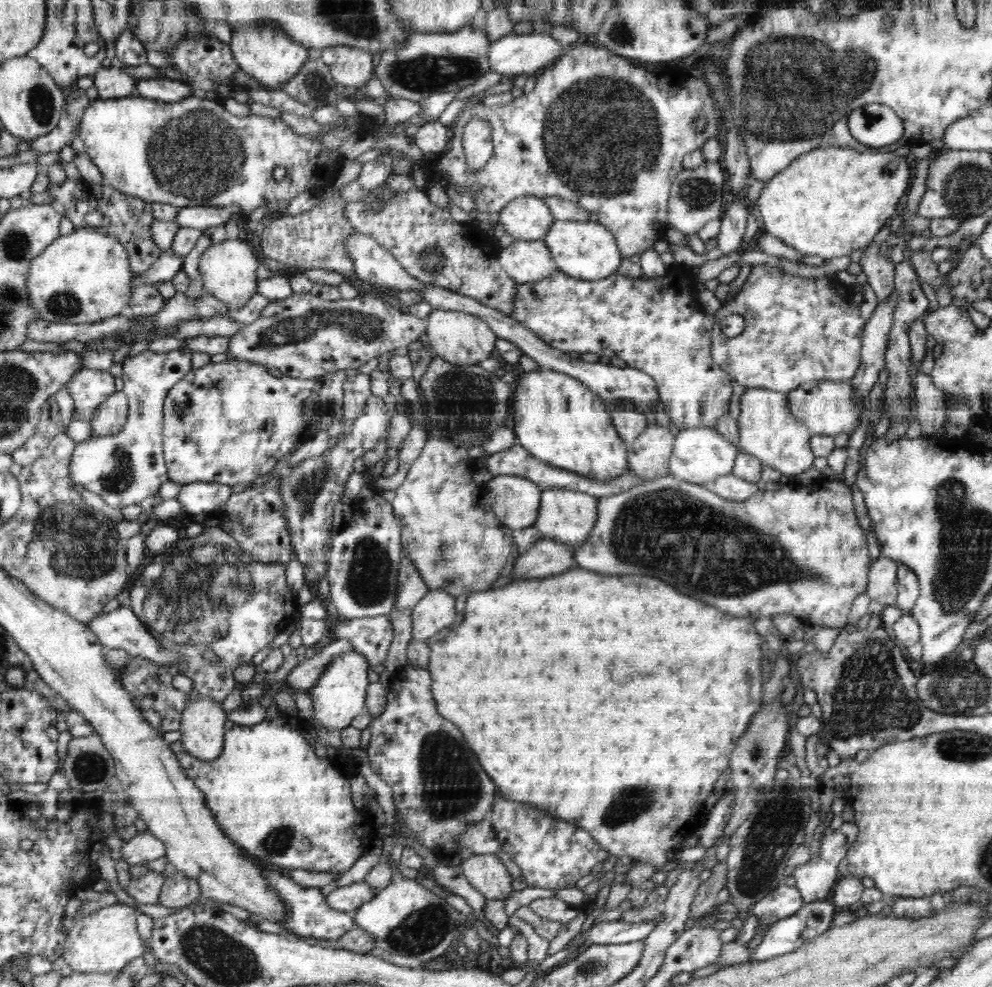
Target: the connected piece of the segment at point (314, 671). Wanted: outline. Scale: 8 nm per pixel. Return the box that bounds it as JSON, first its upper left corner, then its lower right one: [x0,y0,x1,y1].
[285,638,353,692]

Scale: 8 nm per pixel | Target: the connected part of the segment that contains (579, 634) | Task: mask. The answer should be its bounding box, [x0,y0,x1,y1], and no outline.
[429,570,764,870]

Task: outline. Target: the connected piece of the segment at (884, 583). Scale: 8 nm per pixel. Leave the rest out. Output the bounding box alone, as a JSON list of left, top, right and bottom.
[866,556,898,606]

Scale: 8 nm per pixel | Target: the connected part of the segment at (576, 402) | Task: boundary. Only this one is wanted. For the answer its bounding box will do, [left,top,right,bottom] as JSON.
[510,369,630,482]

